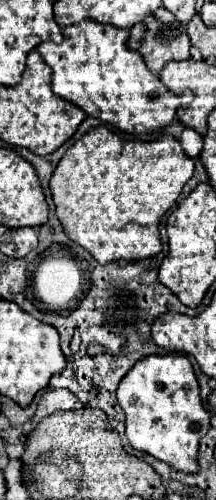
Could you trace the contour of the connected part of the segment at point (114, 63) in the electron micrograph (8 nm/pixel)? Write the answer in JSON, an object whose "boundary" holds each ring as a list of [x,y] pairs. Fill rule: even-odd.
{"boundary":[[[81,20],[79,24],[71,24],[71,26],[63,28],[63,42],[61,44],[43,42],[37,50],[43,56],[43,60],[51,66],[51,72],[53,72],[51,86],[59,98],[79,106],[85,114],[99,118],[103,122],[109,122],[127,134],[145,134],[145,132],[161,130],[171,124],[171,120],[175,118],[175,110],[179,106],[190,104],[194,95],[190,90],[186,90],[181,95],[173,94],[171,90],[167,90],[161,84],[159,76],[149,72],[141,54],[129,48],[127,40],[129,40],[129,30],[125,30],[125,28],[115,28],[109,24],[103,26],[93,20]]]}

